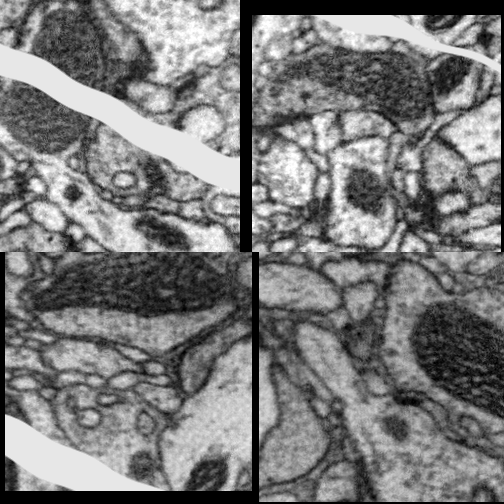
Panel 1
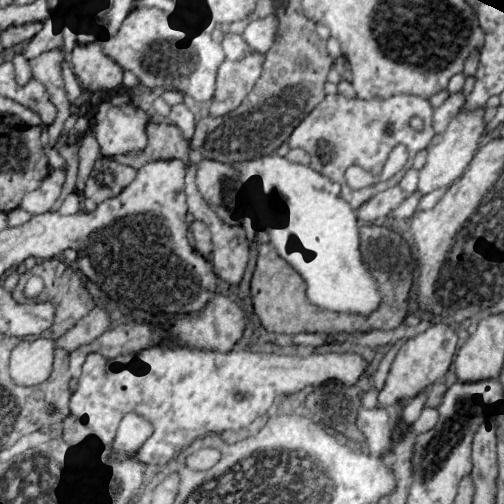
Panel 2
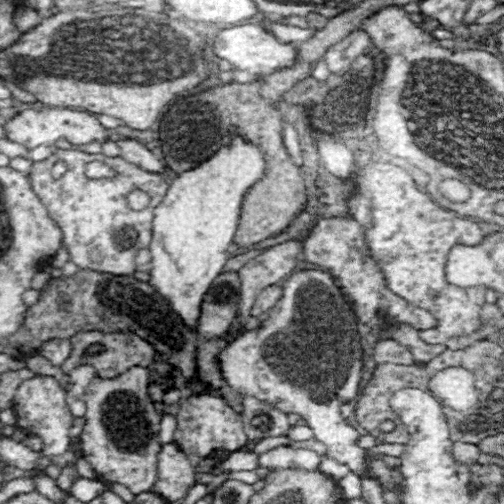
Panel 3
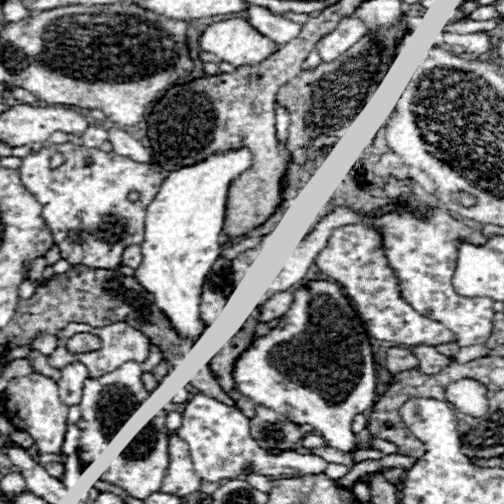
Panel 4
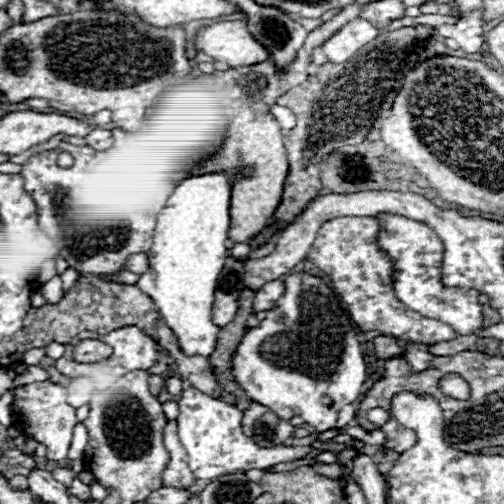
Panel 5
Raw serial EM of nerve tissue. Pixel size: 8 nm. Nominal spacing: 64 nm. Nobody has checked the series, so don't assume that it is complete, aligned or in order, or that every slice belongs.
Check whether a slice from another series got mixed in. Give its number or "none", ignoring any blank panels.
none

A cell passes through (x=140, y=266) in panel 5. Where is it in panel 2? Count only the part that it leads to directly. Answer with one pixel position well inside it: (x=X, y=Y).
(x=298, y=156)

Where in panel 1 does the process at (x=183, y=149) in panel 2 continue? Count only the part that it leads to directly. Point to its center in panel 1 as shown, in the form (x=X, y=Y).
(x=443, y=169)

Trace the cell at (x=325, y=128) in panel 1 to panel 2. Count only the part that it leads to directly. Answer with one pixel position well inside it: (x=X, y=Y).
(x=235, y=49)

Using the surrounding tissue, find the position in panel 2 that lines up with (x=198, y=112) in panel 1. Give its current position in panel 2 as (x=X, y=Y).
(x=41, y=366)

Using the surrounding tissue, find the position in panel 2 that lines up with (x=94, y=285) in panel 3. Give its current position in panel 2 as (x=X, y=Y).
(x=301, y=98)

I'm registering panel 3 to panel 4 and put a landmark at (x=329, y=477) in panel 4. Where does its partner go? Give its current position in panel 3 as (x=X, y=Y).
(x=317, y=468)

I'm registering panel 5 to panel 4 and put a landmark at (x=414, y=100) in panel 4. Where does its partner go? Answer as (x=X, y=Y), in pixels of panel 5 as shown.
(x=406, y=93)

